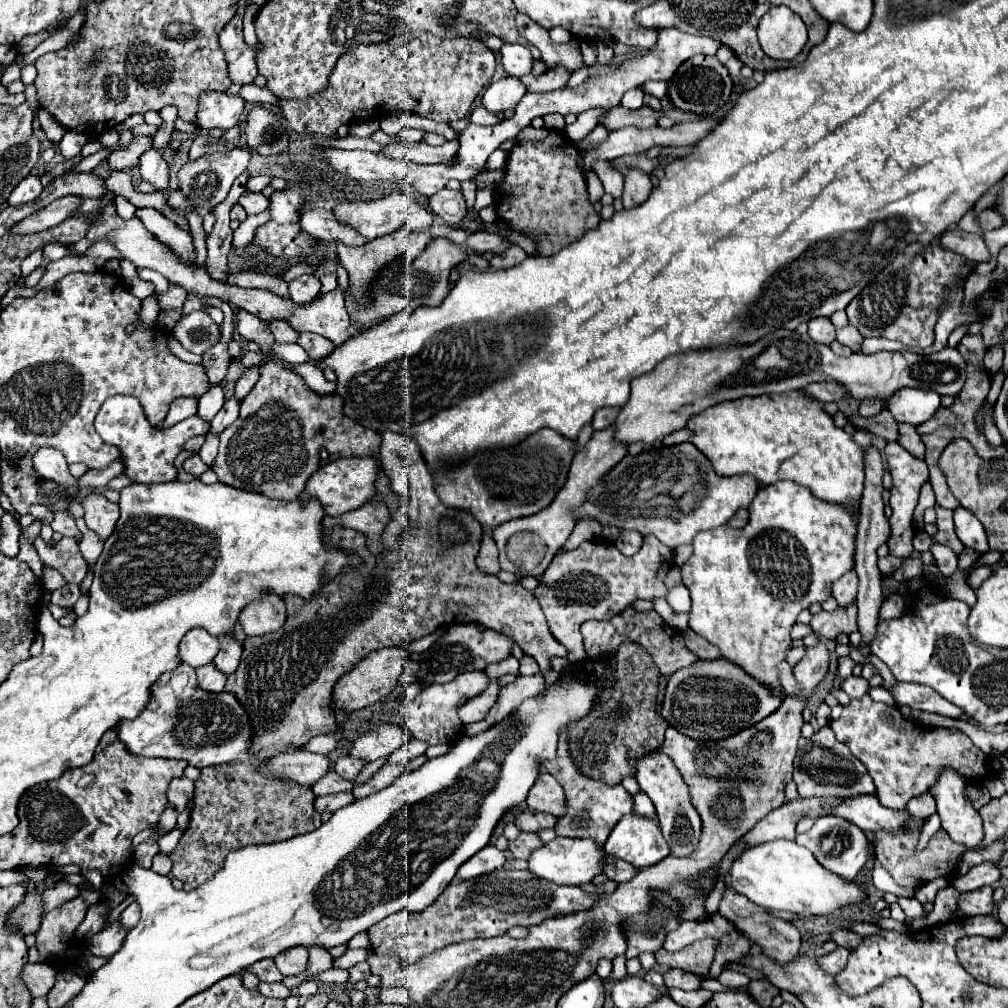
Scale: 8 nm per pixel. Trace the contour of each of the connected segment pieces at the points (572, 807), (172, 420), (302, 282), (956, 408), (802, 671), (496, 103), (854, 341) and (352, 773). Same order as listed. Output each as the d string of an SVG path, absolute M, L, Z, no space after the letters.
M567 729L559 737L559 747L557 747L557 757L553 761L545 761L543 769L549 771L561 787L565 787L565 797L567 797L567 815L557 821L557 835L563 837L591 837L597 841L599 847L605 845L609 833L617 825L617 821L629 813L633 813L633 797L623 789L623 785L609 787L601 781L583 777L579 769L573 765L567 749Z
M185 397L185 399L175 399L175 403L169 407L169 413L165 417L165 423L159 423L157 429L173 427L175 423L193 417L197 413L197 397Z
M301 275L289 283L289 297L295 303L309 303L317 297L321 289L321 281L315 275Z
M965 335L965 337L959 341L957 349L961 351L961 355L965 357L965 363L967 363L967 381L965 381L961 393L957 393L957 397L955 397L955 401L953 401L951 407L939 407L937 413L933 415L933 419L929 419L929 421L925 421L923 425L917 427L917 433L921 435L921 439L923 439L925 447L927 447L925 461L927 461L929 471L931 471L929 483L933 485L937 503L939 503L941 507L945 507L945 509L957 509L957 507L959 507L959 501L951 495L951 491L949 491L949 487L947 487L947 483L945 483L945 475L943 475L943 471L939 471L939 465L937 465L939 455L943 453L943 449L945 449L951 441L955 441L955 439L967 439L967 441L975 447L975 451L977 451L977 455L979 455L981 459L993 459L993 457L1001 457L1001 455L1007 453L1007 449L1005 449L1003 445L1001 445L1001 447L991 447L991 445L985 441L985 435L979 433L977 425L975 425L975 413L977 413L979 407L983 405L983 401L985 401L987 393L989 393L989 385L991 385L991 377L989 377L989 373L987 373L985 367L983 367L983 357L985 357L985 351L987 351L987 347L985 347L985 343L983 343L983 337L981 337L981 335Z
M823 643L807 649L805 657L793 667L793 675L803 687L803 699L805 701L811 695L811 691L817 687L817 683L825 677L827 667L829 667L829 651Z
M505 77L501 81L495 81L487 87L487 91L483 93L483 107L489 113L503 113L509 109L515 109L515 105L519 103L519 99L525 95L525 87L517 77Z
M851 325L843 327L843 329L837 329L837 341L847 345L853 353L857 353L861 349L861 343L863 343L863 337L857 329L853 329Z
M345 755L341 759L337 759L335 763L335 773L339 773L343 779L349 779L349 781L355 781L355 777L359 775L359 771L367 765L367 761L363 759L357 759L353 755Z

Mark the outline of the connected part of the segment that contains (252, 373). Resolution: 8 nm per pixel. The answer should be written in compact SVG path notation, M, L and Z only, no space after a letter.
M253 367L253 369L249 369L249 371L237 381L237 387L235 387L235 397L237 397L237 401L241 401L241 399L253 389L253 385L257 383L257 379L259 379L259 367Z

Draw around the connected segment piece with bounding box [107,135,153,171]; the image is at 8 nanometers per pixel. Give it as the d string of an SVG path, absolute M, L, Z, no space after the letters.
M139 135L139 137L133 139L133 143L131 143L129 147L111 153L107 161L109 161L111 169L119 169L119 171L123 171L123 169L133 169L133 167L137 167L139 157L141 157L145 151L149 151L149 147L153 147L153 137L143 137L143 135Z

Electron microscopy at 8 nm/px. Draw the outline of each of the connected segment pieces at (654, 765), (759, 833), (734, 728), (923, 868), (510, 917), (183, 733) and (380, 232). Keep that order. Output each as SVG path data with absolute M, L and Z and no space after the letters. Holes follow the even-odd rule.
M653 751L647 757L639 759L635 779L641 785L641 791L651 797L651 801L653 801L653 805L657 809L659 827L661 827L661 833L665 835L665 841L671 847L671 855L689 857L695 851L697 843L699 843L701 821L699 821L699 813L691 805L689 789L687 789L683 777L679 775L677 767L673 765L673 761L667 755L659 753L659 751Z
M809 797L787 801L765 815L765 819L761 819L739 841L743 841L745 847L753 847L757 843L767 843L775 839L795 839L795 825L801 817L819 819L829 813L829 807L837 807L837 803L841 803L839 797Z
M727 659L697 661L677 671L669 683L661 715L679 733L693 739L725 739L771 715L781 705L767 687Z
M901 829L897 833L883 833L883 831L877 833L877 841L875 841L877 861L881 863L883 869L889 871L889 875L895 879L897 885L915 891L917 887L921 887L921 883L927 883L935 877L955 877L957 863L959 863L961 855L967 851L965 847L953 843L945 831L937 831L931 837L929 845L919 855L913 855L917 841L919 841L919 831Z
M501 867L475 879L453 879L453 883L449 883L449 887L425 911L409 913L403 909L393 913L373 925L369 935L373 951L395 953L405 965L409 965L437 949L465 939L497 937L515 925L533 927L549 917L589 909L603 897L605 895L601 893L587 893L581 887L555 885L545 879L537 879L535 875L529 875L529 871L507 871Z
M181 663L177 671L163 673L151 687L151 703L131 721L117 725L119 739L135 755L185 759L193 767L209 767L245 761L251 745L251 725L247 713L231 693L203 693L197 687L193 667Z
M393 193L393 195L387 195L379 201L353 201L353 203L337 203L335 207L335 215L341 223L345 225L351 225L355 227L361 235L369 237L369 239L377 239L377 237L383 237L383 235L389 235L393 231L397 231L401 225L409 223L409 227L413 231L429 231L431 223L433 223L433 215L423 207L419 205L413 197L405 195L405 193ZM415 205L417 205L417 217L413 217L413 211L415 211Z

